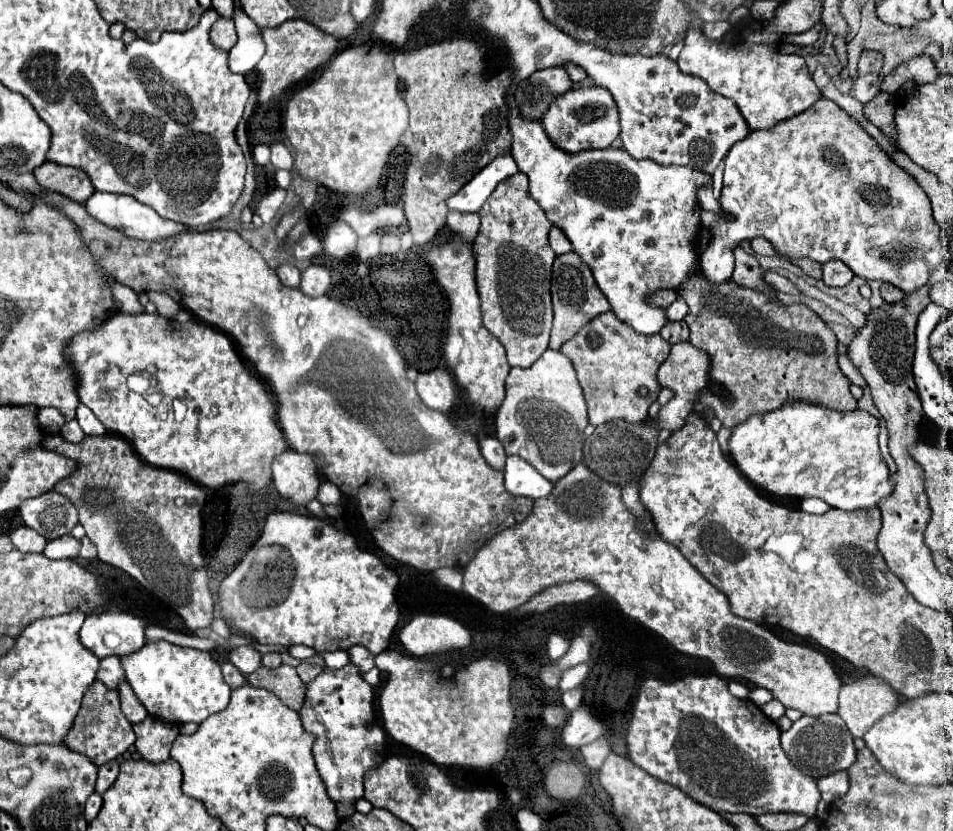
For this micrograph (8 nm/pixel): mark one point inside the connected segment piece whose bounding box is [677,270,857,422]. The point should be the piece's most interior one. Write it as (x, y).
(766, 354)

